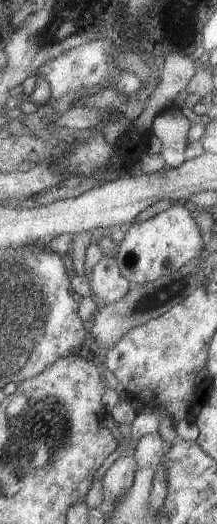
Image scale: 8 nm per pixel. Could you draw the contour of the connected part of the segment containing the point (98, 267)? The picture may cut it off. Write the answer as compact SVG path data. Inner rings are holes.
M106 255L94 264L89 284L92 296L104 305L122 298L129 289L129 283L118 270L115 257Z

